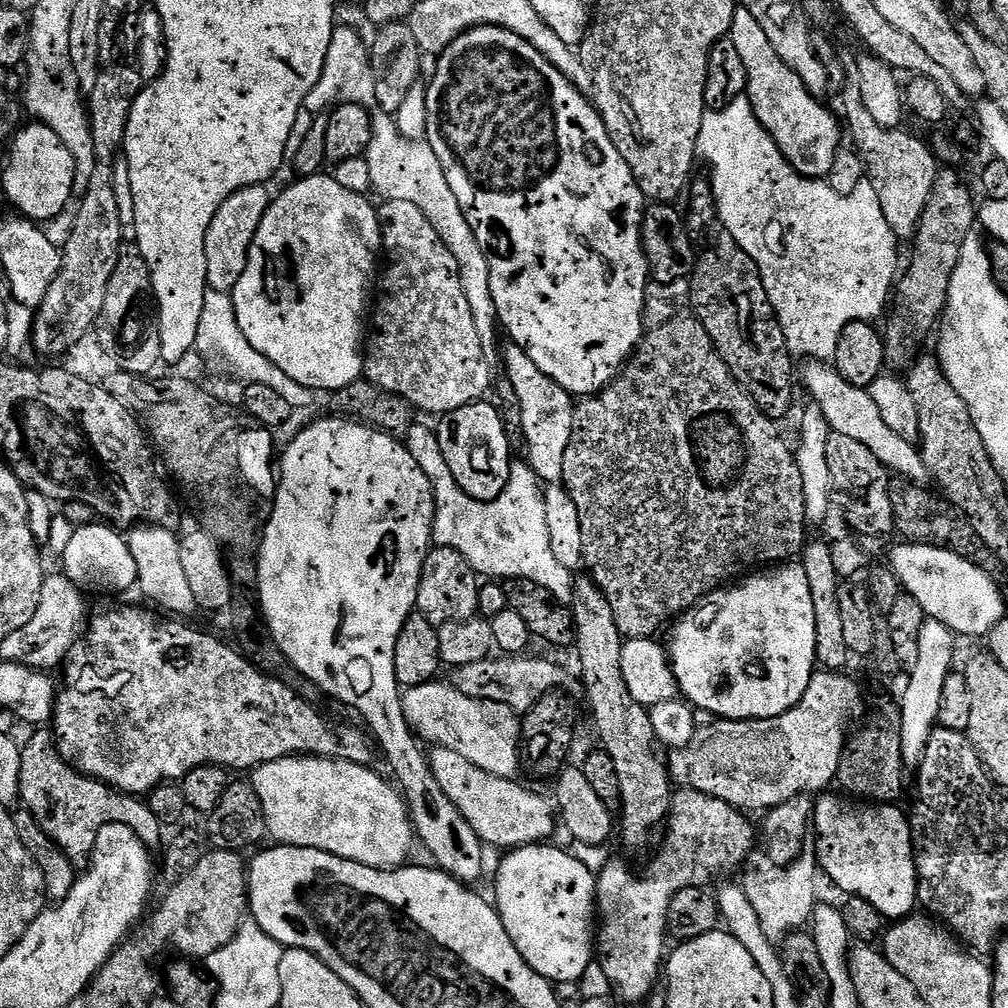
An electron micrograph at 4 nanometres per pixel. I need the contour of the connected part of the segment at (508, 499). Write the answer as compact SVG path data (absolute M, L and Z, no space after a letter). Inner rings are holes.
M420 422L413 423L406 433L406 443L414 462L422 466L422 474L432 487L436 499L436 517L432 523L432 539L439 547L458 550L462 558L481 577L510 579L529 579L538 583L550 592L554 600L568 606L572 603L572 589L574 587L574 572L571 568L564 568L558 558L554 558L554 550L550 546L550 530L546 526L546 506L541 481L536 479L536 473L527 462L516 462L512 466L512 477L502 496L497 500L475 500L470 498L458 486L454 474L450 474L450 466L446 466L446 458L442 454L442 446L438 442L435 431Z

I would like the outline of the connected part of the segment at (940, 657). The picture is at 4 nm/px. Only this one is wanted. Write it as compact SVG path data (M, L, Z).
M931 618L925 619L922 634L918 634L918 662L910 669L912 676L904 688L904 697L898 700L902 758L909 769L919 769L926 752L926 742L938 726L938 706L942 702L942 686L953 671L952 655L956 652L957 637L945 624Z

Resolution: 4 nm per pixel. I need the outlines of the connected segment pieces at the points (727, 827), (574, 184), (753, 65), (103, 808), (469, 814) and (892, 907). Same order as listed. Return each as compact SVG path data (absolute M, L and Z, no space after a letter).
M680 790L672 797L672 805L668 811L666 827L663 829L664 841L656 852L656 857L648 864L648 869L639 876L628 869L624 860L612 858L608 865L596 876L596 906L598 909L598 931L594 936L594 956L606 970L606 978L612 984L613 993L621 996L628 1004L636 1004L644 1000L652 992L656 979L661 979L662 965L666 960L664 940L668 931L668 911L670 902L678 890L687 888L703 888L711 885L715 876L728 878L731 872L739 873L743 869L748 856L758 843L758 832L741 809L727 804L716 796L707 796L701 792Z
M484 24L481 28L471 28L469 32L464 32L458 38L454 38L454 42L450 42L450 46L446 46L446 50L440 53L435 64L436 69L432 72L432 81L427 81L426 84L426 110L428 111L428 135L426 137L426 143L428 147L431 148L432 153L438 158L440 169L444 172L444 177L454 194L454 198L459 202L469 226L472 227L472 235L476 237L476 241L480 247L483 263L485 265L488 263L488 288L492 291L492 304L496 307L496 316L500 319L501 326L508 331L509 337L507 339L511 341L511 343L517 344L517 346L528 355L530 362L534 362L534 366L538 366L538 370L542 370L542 374L546 374L554 382L558 382L558 386L562 386L573 397L583 398L585 396L595 396L596 393L601 392L611 380L616 379L616 377L620 375L624 365L628 362L628 357L635 352L646 331L644 326L644 291L648 289L650 273L648 271L648 259L644 256L644 244L640 240L640 227L644 221L646 198L642 194L642 190L639 186L636 185L636 179L630 170L630 166L626 166L622 154L618 154L618 150L614 146L614 142L610 138L610 134L604 125L604 119L601 118L600 113L596 110L595 103L590 102L589 97L585 95L585 93L579 92L539 50L534 46L530 46L530 42L526 42L518 34L514 34L505 28L490 26L489 24Z
M737 7L732 23L730 38L734 46L738 46L738 54L742 54L742 62L748 75L747 98L752 103L758 122L774 138L780 147L780 153L788 159L795 172L809 178L827 177L834 166L834 158L842 147L842 124L835 120L817 97L810 95L802 78L774 54L774 46L770 46L770 38L766 38L766 30L750 14L750 10Z
M36 730L22 748L22 782L19 803L46 830L46 834L77 866L87 865L92 859L98 830L104 824L125 824L150 850L161 847L162 825L154 818L154 810L141 797L119 792L101 780L93 780L76 771L71 763L60 757L53 733Z
M436 746L431 751L427 753L428 765L434 778L438 778L438 786L442 786L446 798L458 806L458 814L470 822L470 830L478 834L481 844L511 850L553 839L558 828L553 805L549 801L548 805L538 793L523 788L519 779L498 778L474 766L474 762L466 762L462 754L454 754L449 748Z
M824 794L815 801L814 804L814 839L816 841L816 858L819 867L837 884L838 887L844 891L844 894L848 896L861 896L866 898L866 902L870 902L870 906L874 906L879 910L880 913L884 915L889 921L895 922L897 920L902 920L906 916L913 915L914 909L917 907L918 901L916 898L916 859L913 854L912 848L912 828L909 826L907 813L904 813L898 808L899 805L896 804L881 804L881 803L867 803L858 806L851 799L845 798L843 795L840 796L828 796L829 794Z

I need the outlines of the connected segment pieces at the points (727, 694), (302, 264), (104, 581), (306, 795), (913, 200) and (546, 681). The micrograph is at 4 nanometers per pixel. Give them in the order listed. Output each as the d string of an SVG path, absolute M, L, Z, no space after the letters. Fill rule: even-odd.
M788 562L759 574L748 574L731 586L716 589L689 608L671 628L672 641L667 641L666 651L672 673L676 675L677 689L693 709L709 712L712 718L765 720L780 716L806 694L806 686L810 686L810 678L818 668L814 598L806 570L800 562Z
M317 174L314 176L305 176L303 178L297 179L295 181L297 184L290 185L289 188L281 194L281 196L277 195L275 199L273 199L272 204L266 210L266 214L258 226L258 234L254 234L254 242L250 246L250 254L248 255L248 261L246 262L246 270L242 270L242 278L238 278L238 286L234 286L232 288L230 295L233 300L234 310L236 311L238 326L241 327L242 333L246 336L246 341L250 342L250 346L252 346L254 350L258 350L258 353L265 355L266 358L278 366L283 373L288 374L290 378L294 378L295 382L301 383L302 386L306 386L310 389L319 390L320 392L322 390L325 392L325 394L331 394L337 392L338 390L342 390L346 386L350 386L356 380L361 379L361 377L364 376L364 348L362 347L362 341L366 336L366 312L364 316L364 307L366 307L368 304L368 287L370 287L371 284L373 287L374 277L378 272L378 264L376 268L376 252L378 256L378 253L382 248L382 221L380 219L380 213L378 211L377 205L375 203L372 205L371 202L368 201L369 197L365 195L365 193L355 192L354 190L346 190L346 186L338 186L335 175L324 175L325 174Z
M104 522L82 525L73 531L62 557L62 572L71 584L88 594L128 592L137 587L138 565L134 562L134 554L130 554L127 539L115 531L119 532Z
M283 756L274 762L266 762L260 764L250 776L252 788L258 794L258 802L262 802L262 814L264 821L268 827L267 835L273 836L277 845L283 846L289 844L295 848L313 848L314 850L322 850L326 854L334 854L343 860L350 862L358 862L362 866L370 866L371 868L402 868L409 863L408 855L412 852L412 844L414 845L414 829L412 827L412 819L408 817L408 805L404 803L404 797L395 783L383 780L376 772L371 772L371 767L362 764L351 764L350 762L342 762L341 760L327 760L324 756Z
M852 86L849 90L844 100L844 116L847 135L848 132L852 135L851 143L864 161L867 175L876 179L874 191L890 230L896 235L897 241L911 241L916 235L916 225L920 223L922 210L926 210L930 190L936 181L938 161L931 147L905 130L887 128L874 122L874 114L866 110L859 87Z
M508 654L504 660L489 658L482 662L474 662L470 666L462 666L451 673L450 683L462 694L479 700L498 702L513 708L516 713L529 712L537 700L547 692L555 692L561 687L564 672L552 660L527 660L524 654Z

